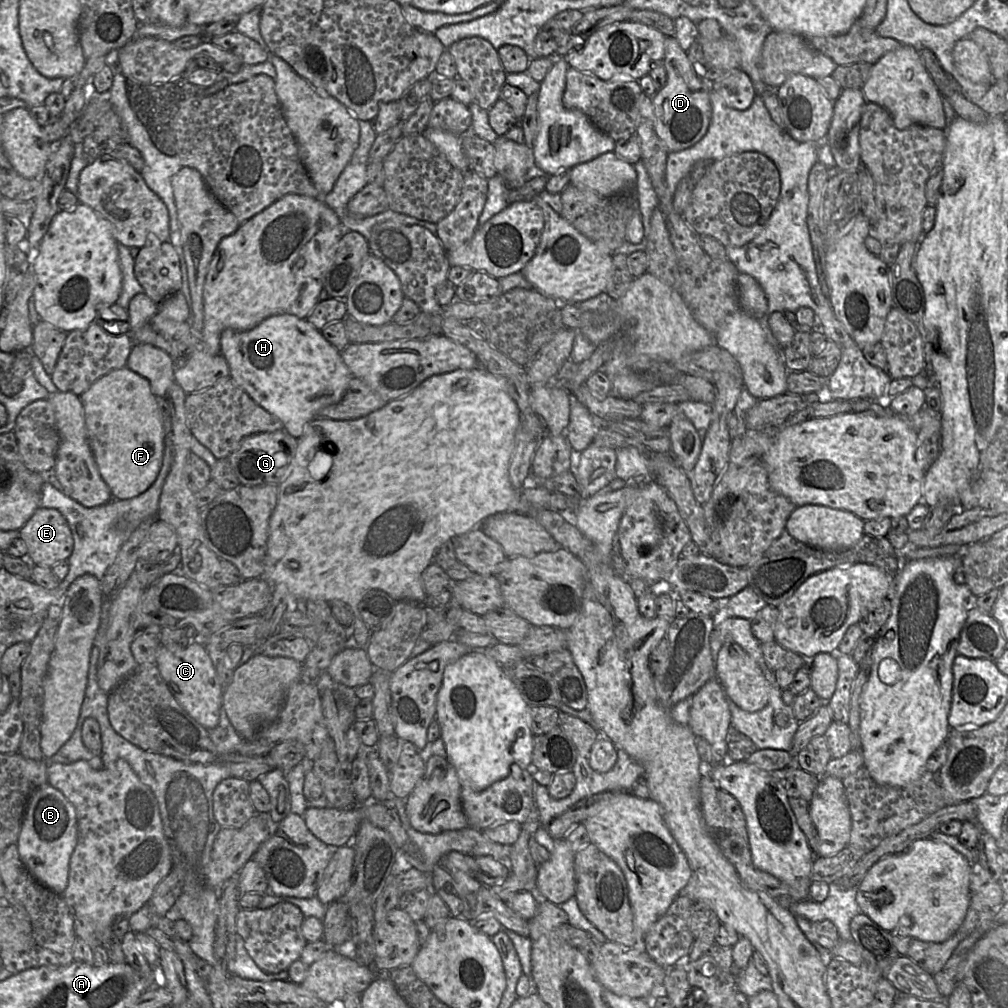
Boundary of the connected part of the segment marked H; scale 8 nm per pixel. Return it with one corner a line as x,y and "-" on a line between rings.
292,314
267,317
250,330
225,329
220,337
220,353
230,368
230,377
242,387
263,409
277,417
292,437
300,438
305,425
318,417
319,411
338,403
344,396
352,375
339,352
329,343
322,332
307,319

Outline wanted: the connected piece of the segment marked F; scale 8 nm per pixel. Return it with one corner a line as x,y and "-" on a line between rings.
125,366
97,379
79,397
84,407
87,440
100,476
109,487
112,498
131,499
146,491
159,474
165,448
159,405
149,381

